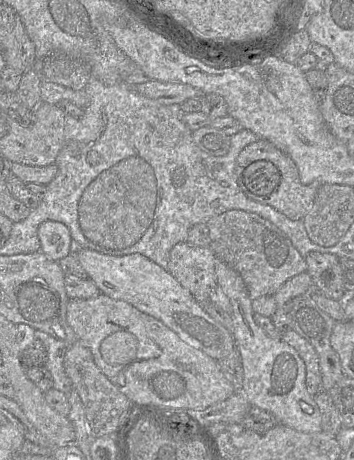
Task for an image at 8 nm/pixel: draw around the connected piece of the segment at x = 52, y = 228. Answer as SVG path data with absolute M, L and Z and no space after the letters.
M52 220L42 222L38 228L38 237L40 251L56 262L74 249L70 231L62 222Z

